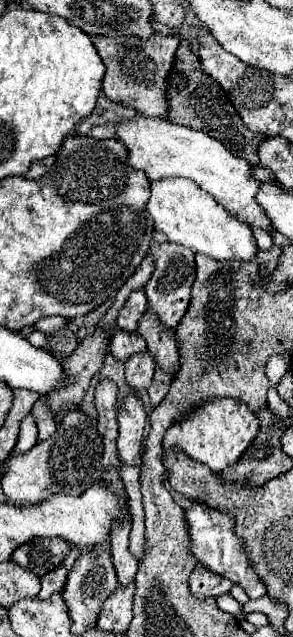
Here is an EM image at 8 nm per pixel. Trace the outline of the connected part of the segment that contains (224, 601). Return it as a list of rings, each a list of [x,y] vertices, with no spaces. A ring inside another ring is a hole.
[[[226,593],[226,595],[220,595],[220,597],[216,599],[216,605],[218,605],[218,609],[220,609],[220,611],[230,613],[230,615],[232,615],[232,617],[236,617],[238,621],[240,621],[240,619],[244,619],[242,605],[240,605],[236,599],[232,599],[228,593]]]

